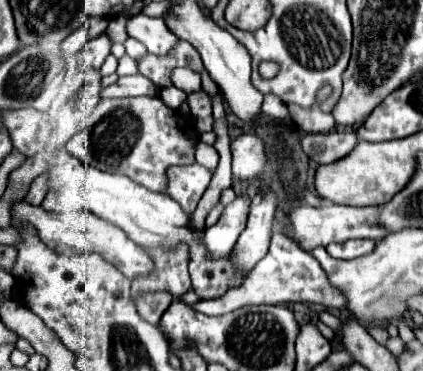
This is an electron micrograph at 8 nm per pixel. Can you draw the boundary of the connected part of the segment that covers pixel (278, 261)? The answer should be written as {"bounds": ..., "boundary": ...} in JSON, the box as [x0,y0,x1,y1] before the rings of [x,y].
{"bounds":[192,230,340,316],"boundary":[[[274,230],[268,254],[252,268],[252,274],[246,276],[240,288],[228,290],[222,298],[216,300],[200,300],[192,308],[208,316],[222,316],[246,304],[294,304],[294,302],[312,302],[322,304],[326,308],[336,308],[340,302],[340,294],[338,290],[334,290],[334,286],[328,284],[326,272],[312,254],[302,250],[294,240],[286,238],[280,230]]]}

